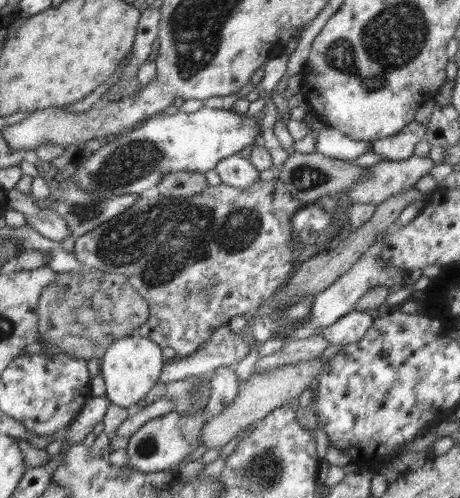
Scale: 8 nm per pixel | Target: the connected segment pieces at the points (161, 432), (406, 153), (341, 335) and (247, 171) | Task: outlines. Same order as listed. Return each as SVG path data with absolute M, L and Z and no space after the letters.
M172 410L145 422L132 436L128 437L130 441L126 450L129 465L145 473L178 468L184 459L201 445L200 435L207 421L205 415L204 410L185 415Z
M415 119L392 137L370 143L370 152L391 161L406 160L414 155L416 145L425 139L427 128Z
M352 311L338 319L333 325L318 331L331 346L348 345L358 342L372 326L374 313Z
M238 153L224 157L214 168L221 182L236 188L248 188L259 179L259 170Z

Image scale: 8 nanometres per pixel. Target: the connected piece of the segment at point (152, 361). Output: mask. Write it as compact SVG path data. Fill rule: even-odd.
M133 334L116 339L101 358L101 375L106 385L104 395L108 397L110 403L132 409L159 381L165 361L162 348L150 338L138 337Z

